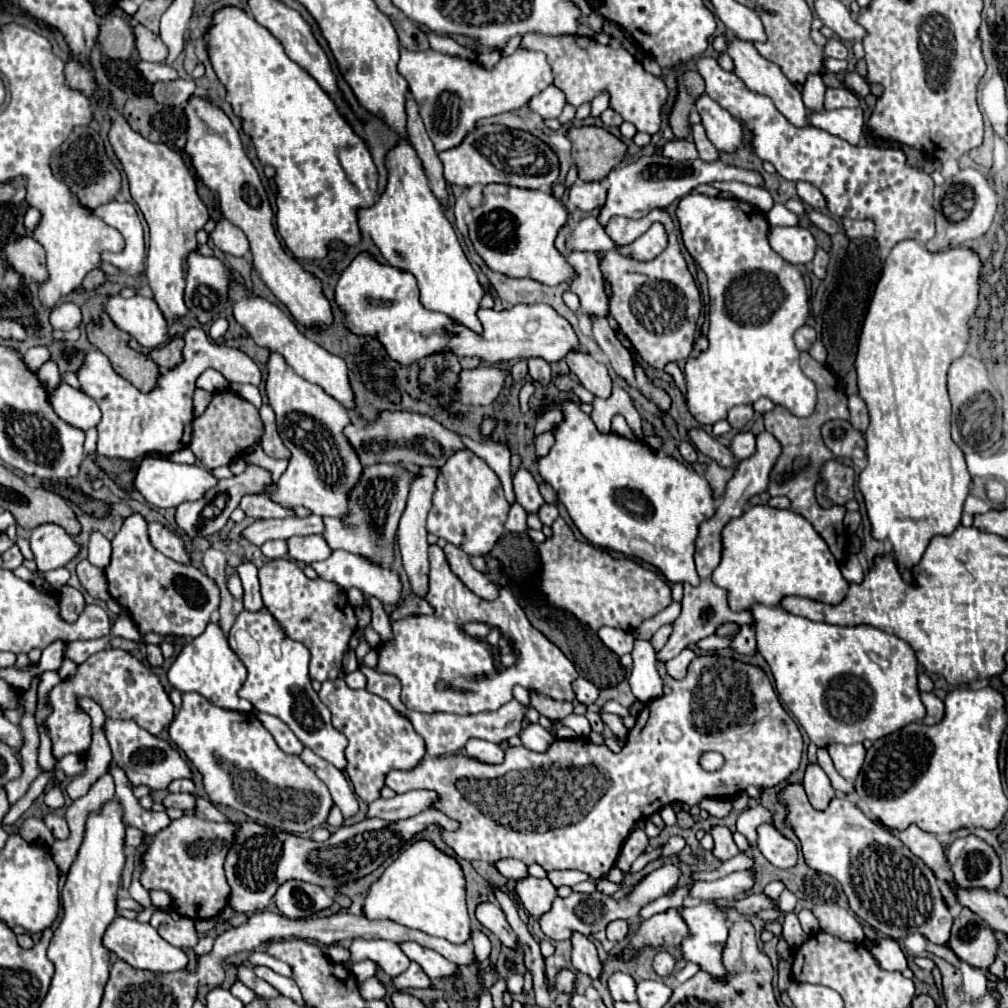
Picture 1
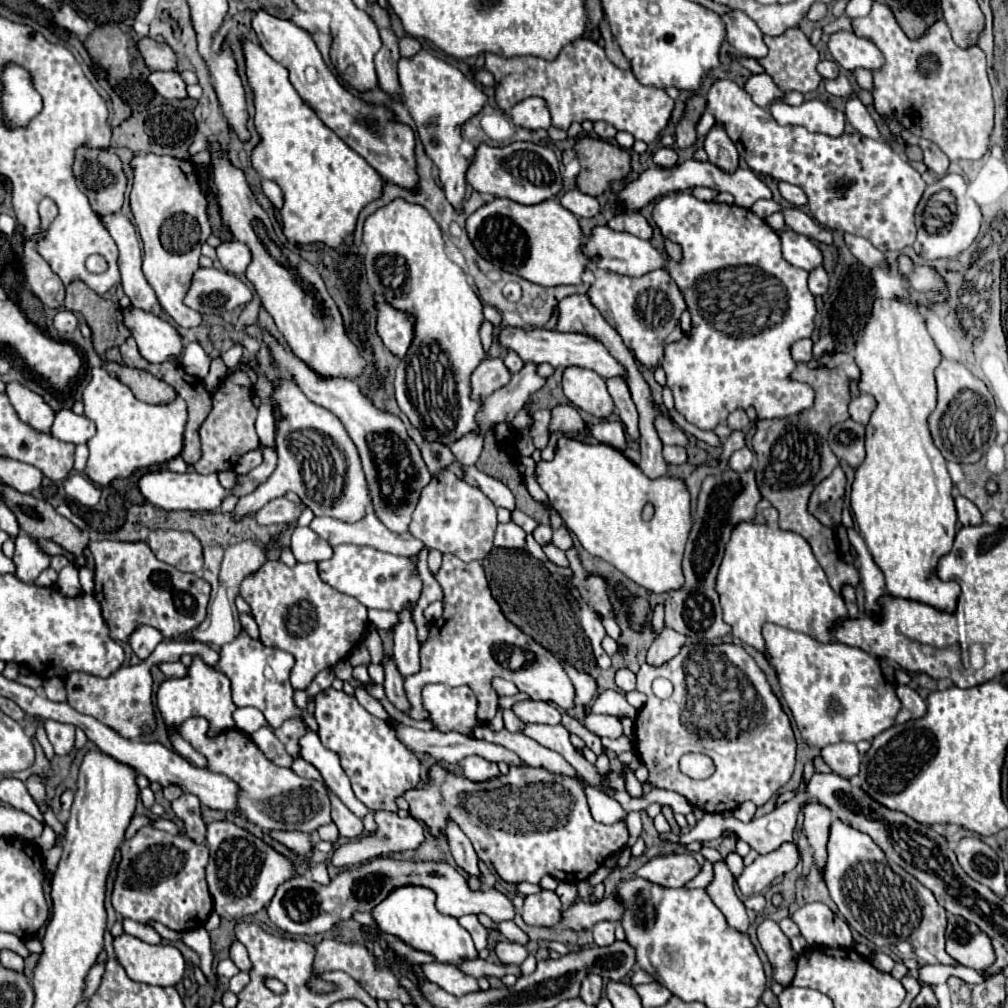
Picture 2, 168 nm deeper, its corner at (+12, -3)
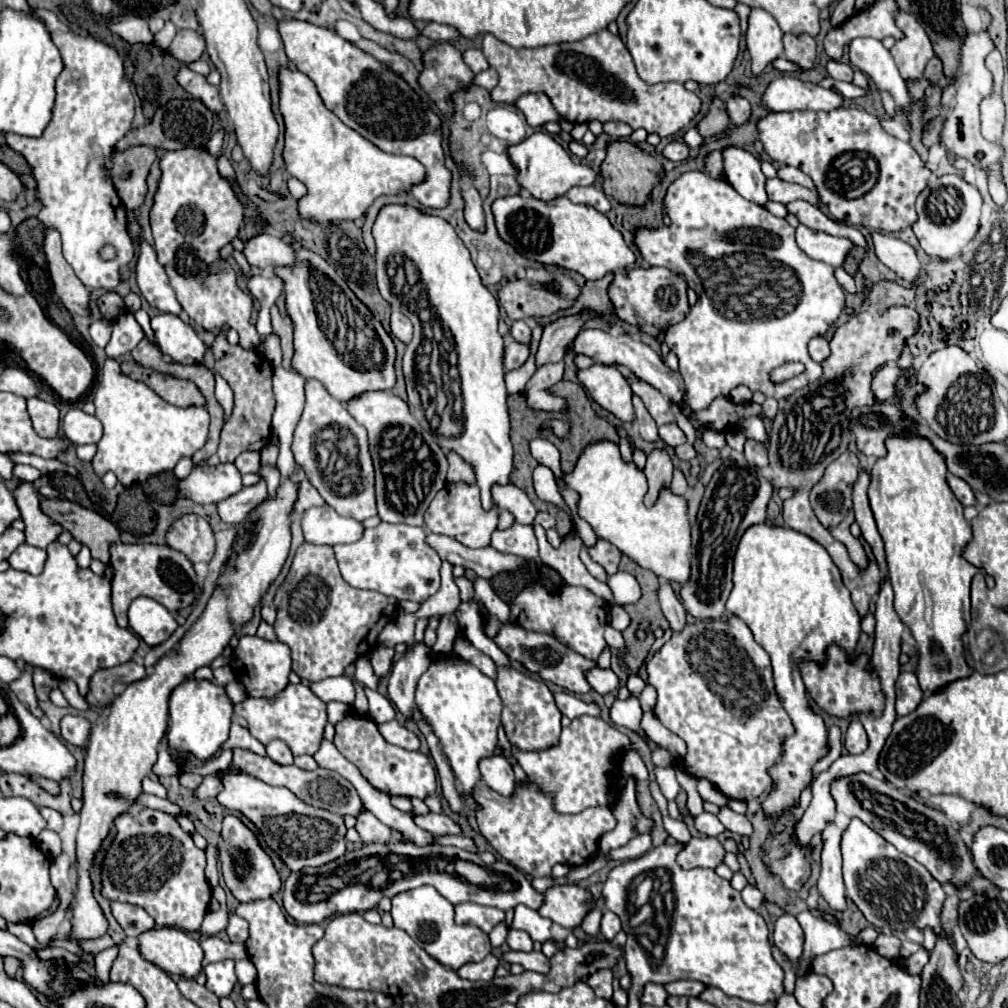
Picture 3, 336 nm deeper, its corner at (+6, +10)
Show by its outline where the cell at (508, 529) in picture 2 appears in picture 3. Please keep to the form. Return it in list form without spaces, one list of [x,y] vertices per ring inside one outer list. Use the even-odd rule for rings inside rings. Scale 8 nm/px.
[[[514,523],[506,531],[494,531],[490,545],[502,553],[512,553],[526,559],[538,559],[538,543],[534,529],[530,525]]]

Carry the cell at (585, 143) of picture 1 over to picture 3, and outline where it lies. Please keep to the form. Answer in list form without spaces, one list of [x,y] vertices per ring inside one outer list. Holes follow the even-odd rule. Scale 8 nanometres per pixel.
[[[614,141],[608,147],[608,155],[602,163],[602,191],[608,197],[614,197],[618,203],[624,205],[646,205],[650,201],[650,193],[652,189],[660,183],[660,179],[664,177],[664,169],[662,165],[658,165],[658,161],[650,155],[646,155],[640,147],[628,143],[628,141]],[[660,167],[660,173],[658,173]]]

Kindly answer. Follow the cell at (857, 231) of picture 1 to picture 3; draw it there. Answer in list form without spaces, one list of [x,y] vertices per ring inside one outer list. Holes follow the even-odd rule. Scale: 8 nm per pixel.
[[[872,233],[872,243],[874,243],[874,251],[878,259],[888,269],[892,269],[900,279],[908,283],[916,283],[920,279],[922,265],[912,245],[882,233]]]

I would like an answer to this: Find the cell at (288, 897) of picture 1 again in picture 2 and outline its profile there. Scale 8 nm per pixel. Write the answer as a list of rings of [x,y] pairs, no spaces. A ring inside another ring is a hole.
[[[372,858],[370,862],[358,866],[358,868],[350,868],[350,870],[344,870],[340,872],[328,886],[322,886],[318,882],[312,880],[312,876],[304,874],[304,876],[296,876],[296,878],[290,878],[286,880],[282,886],[278,886],[272,902],[268,904],[268,916],[270,920],[282,928],[284,932],[290,932],[290,934],[318,934],[318,932],[326,932],[330,930],[338,920],[348,920],[352,916],[352,912],[370,912],[376,904],[380,904],[394,888],[398,886],[406,886],[406,884],[420,884],[420,886],[428,886],[436,892],[438,900],[436,900],[436,908],[442,912],[442,914],[448,914],[448,916],[454,916],[454,918],[460,918],[464,914],[478,914],[478,912],[484,912],[488,914],[494,922],[502,922],[502,920],[512,920],[516,910],[512,906],[512,902],[498,890],[476,890],[472,892],[468,888],[468,882],[446,862],[412,862],[412,860],[390,860],[390,858]]]

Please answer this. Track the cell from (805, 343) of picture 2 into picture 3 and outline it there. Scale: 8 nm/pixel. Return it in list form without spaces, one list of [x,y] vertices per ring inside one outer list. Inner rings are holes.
[[[814,337],[810,343],[808,343],[808,349],[810,349],[810,357],[816,361],[816,363],[822,363],[828,355],[830,355],[830,345],[824,337]]]

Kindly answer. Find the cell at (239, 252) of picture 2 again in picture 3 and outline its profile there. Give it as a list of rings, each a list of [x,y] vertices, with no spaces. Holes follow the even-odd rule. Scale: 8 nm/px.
[[[266,229],[266,233],[250,239],[244,247],[244,255],[250,265],[256,265],[260,269],[286,267],[296,263],[294,247],[288,245],[274,229]]]

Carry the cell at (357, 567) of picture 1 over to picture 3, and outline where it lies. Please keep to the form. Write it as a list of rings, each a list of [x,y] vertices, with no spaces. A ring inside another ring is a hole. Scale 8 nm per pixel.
[[[382,521],[378,527],[366,529],[360,541],[334,547],[340,573],[352,587],[392,595],[398,601],[410,599],[422,603],[440,589],[440,555],[424,541],[424,537],[424,527]]]

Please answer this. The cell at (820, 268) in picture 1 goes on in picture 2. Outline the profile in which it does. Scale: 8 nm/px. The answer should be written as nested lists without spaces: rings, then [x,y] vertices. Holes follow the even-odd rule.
[[[818,266],[818,268],[814,268],[814,270],[810,272],[808,288],[810,288],[810,292],[812,292],[814,296],[822,296],[822,294],[826,292],[826,288],[828,288],[828,274],[824,272],[822,266]]]

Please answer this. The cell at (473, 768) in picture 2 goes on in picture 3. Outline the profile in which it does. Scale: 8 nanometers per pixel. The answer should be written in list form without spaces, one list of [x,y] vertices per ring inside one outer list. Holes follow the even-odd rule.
[[[494,755],[490,759],[482,759],[480,761],[480,773],[484,783],[494,789],[496,793],[510,797],[516,789],[516,781],[514,781],[514,771],[512,765],[502,757],[502,755]]]

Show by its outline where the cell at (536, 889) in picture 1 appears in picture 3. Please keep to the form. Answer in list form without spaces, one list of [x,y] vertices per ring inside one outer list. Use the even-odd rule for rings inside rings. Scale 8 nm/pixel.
[[[554,885],[546,893],[546,903],[538,909],[542,917],[558,923],[560,927],[572,931],[582,925],[582,919],[594,907],[594,897],[588,889],[580,885]]]

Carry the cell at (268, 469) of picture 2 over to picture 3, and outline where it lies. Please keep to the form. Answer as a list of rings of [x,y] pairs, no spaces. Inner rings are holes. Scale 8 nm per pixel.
[[[292,243],[296,249],[296,265],[294,267],[276,267],[274,273],[284,279],[286,287],[286,309],[294,321],[294,369],[306,379],[318,379],[342,405],[352,401],[352,397],[360,397],[360,393],[368,391],[390,391],[396,385],[396,347],[390,335],[384,331],[382,323],[372,317],[370,309],[348,289],[346,281],[328,265],[320,255]],[[380,341],[380,357],[374,357],[374,343]]]

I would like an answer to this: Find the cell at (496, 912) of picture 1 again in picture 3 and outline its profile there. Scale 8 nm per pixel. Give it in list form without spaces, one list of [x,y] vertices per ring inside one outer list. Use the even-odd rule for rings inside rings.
[[[510,929],[508,931],[508,939],[506,939],[508,947],[512,951],[532,951],[532,939],[528,933],[518,931],[518,929]]]

